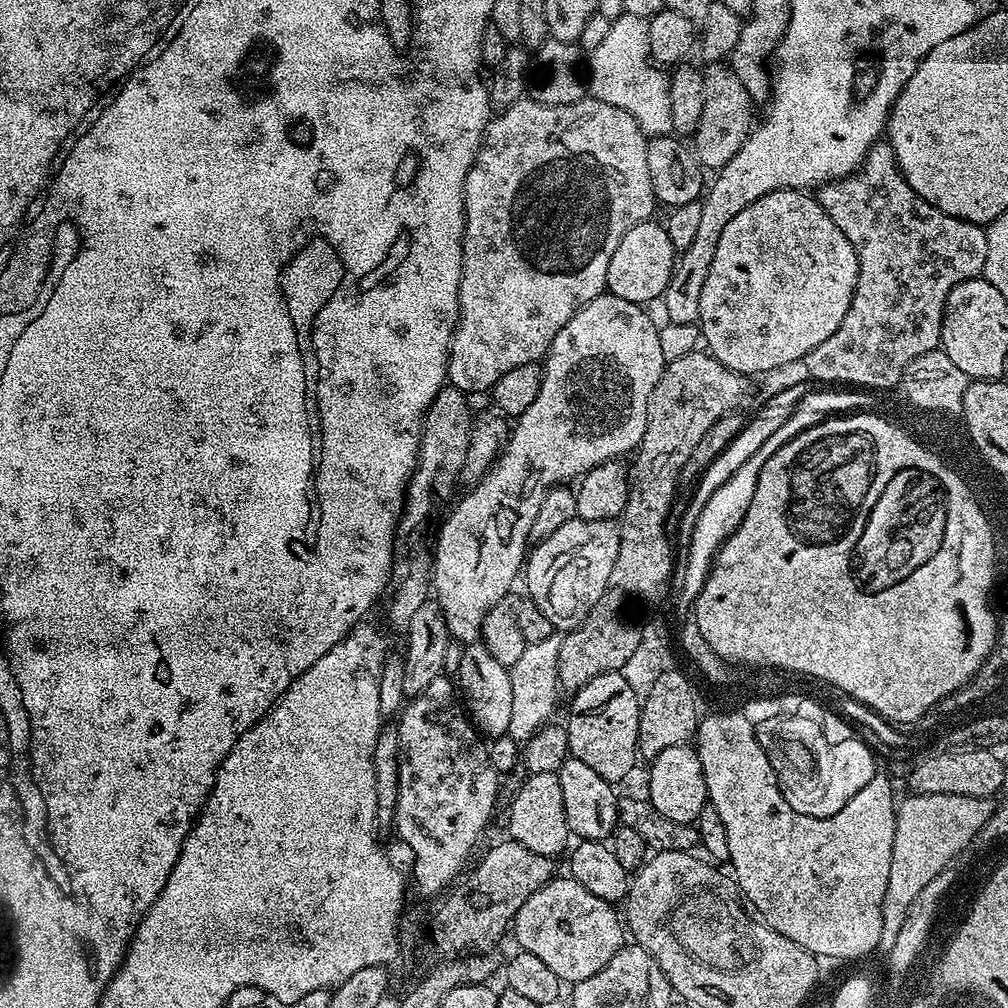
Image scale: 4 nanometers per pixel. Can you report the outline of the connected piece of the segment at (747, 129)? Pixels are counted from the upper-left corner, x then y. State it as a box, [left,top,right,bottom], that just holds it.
[694,62,754,170]

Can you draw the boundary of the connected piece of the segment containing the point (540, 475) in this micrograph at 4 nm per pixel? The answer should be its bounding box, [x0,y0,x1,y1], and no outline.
[431,294,666,738]

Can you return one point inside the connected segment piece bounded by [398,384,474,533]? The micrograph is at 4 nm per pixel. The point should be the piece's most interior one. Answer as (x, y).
(444, 440)

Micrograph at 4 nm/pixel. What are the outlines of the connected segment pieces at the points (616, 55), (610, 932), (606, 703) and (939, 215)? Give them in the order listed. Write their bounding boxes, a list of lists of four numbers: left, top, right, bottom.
[[586,14,672,136],[510,878,626,986],[568,672,642,782],[802,142,987,390]]

